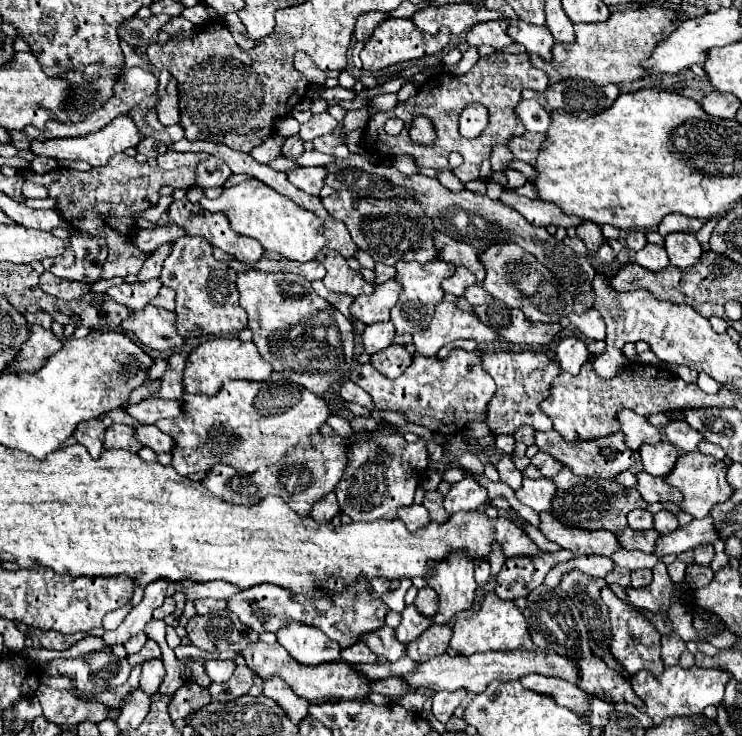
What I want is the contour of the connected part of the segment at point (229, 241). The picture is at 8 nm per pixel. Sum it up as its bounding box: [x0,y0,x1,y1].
[169,198,263,264]

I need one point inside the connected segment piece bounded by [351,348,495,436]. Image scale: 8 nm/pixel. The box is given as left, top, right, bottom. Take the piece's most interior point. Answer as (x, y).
(445, 395)

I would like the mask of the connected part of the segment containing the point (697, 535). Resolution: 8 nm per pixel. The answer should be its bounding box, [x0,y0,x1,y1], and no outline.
[655,516,719,558]

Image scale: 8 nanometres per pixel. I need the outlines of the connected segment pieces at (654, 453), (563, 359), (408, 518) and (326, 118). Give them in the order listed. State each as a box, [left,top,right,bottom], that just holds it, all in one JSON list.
[[639,440,679,478],[557,336,589,374],[397,504,431,530],[299,112,339,142]]

